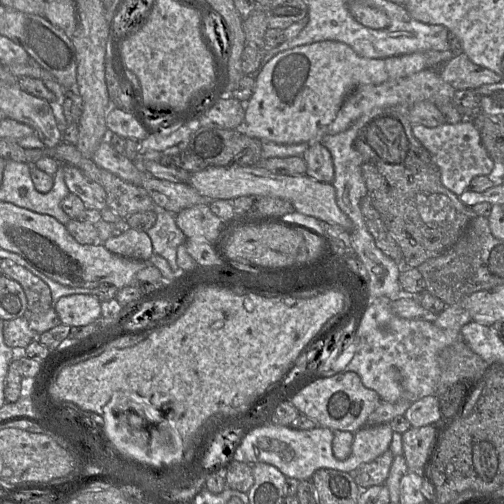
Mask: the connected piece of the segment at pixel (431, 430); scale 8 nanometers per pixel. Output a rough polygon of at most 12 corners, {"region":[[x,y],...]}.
{"region":[[433,425],[401,434],[409,471],[426,469],[437,435]]}

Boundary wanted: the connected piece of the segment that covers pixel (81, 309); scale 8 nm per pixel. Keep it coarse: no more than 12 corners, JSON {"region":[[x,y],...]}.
{"region":[[93,295],[61,297],[53,308],[62,324],[84,326],[101,316]]}

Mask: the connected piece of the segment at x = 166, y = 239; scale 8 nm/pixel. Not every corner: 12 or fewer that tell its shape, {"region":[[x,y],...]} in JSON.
{"region":[[158,209],[146,233],[153,253],[165,258],[175,272],[177,248],[187,238],[175,215]]}

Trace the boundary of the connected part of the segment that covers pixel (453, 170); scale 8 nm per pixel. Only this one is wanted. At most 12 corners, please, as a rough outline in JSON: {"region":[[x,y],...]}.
{"region":[[470,119],[412,132],[457,196],[494,161]]}

